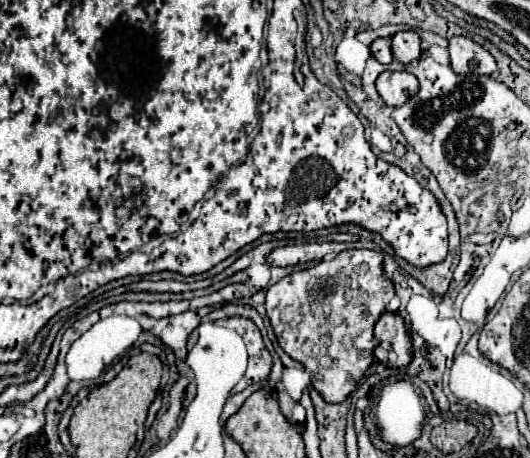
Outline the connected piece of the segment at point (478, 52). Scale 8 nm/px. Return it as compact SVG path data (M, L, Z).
M451 37L449 39L449 61L451 69L459 75L477 73L491 75L497 69L495 59L481 45L471 41L469 37Z

